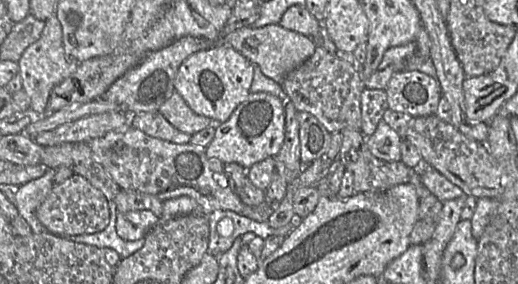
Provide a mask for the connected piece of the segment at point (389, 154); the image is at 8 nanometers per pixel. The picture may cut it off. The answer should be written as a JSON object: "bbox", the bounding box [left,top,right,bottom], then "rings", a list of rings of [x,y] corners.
{"bbox":[366,120,401,162],"rings":[[[381,120],[375,132],[367,137],[366,144],[376,158],[387,162],[397,162],[401,160],[401,141],[400,135]]]}

